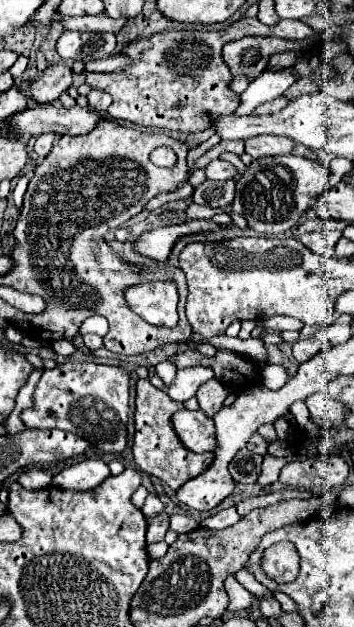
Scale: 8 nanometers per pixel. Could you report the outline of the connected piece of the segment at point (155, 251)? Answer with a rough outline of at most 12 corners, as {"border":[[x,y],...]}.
{"border":[[188,221],[152,229],[136,249],[164,261],[180,235],[216,231],[212,221]]}

